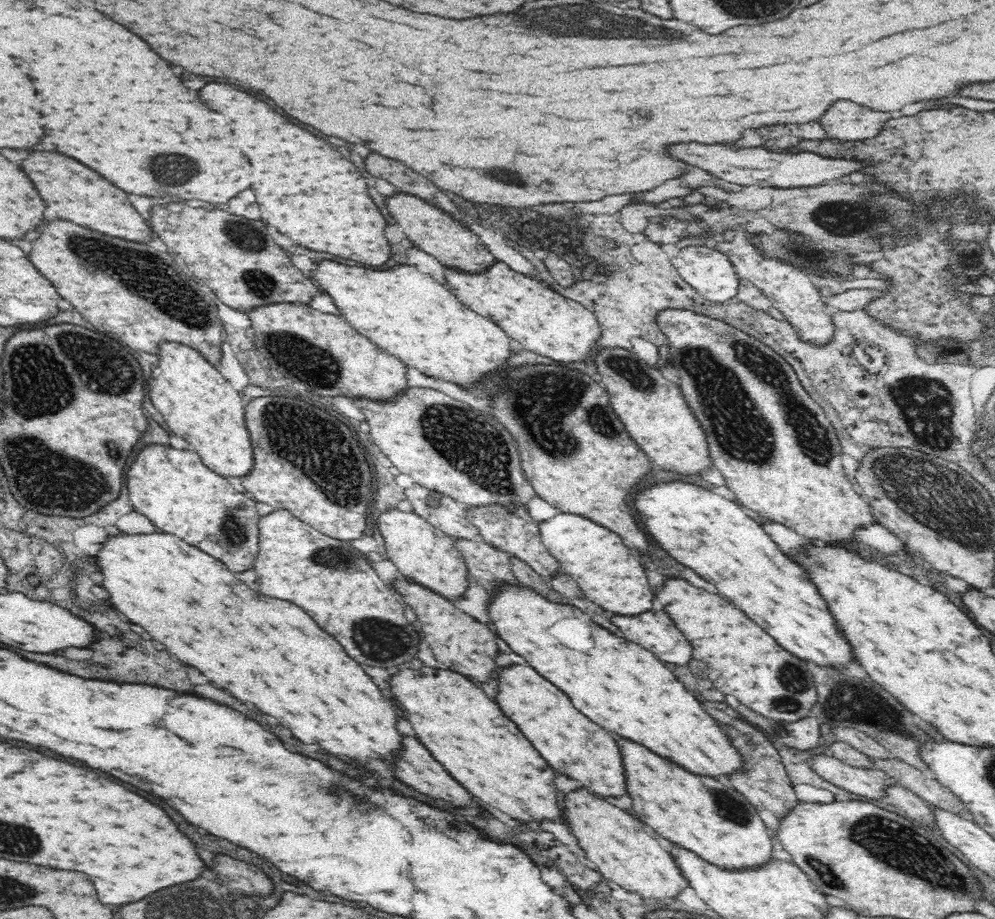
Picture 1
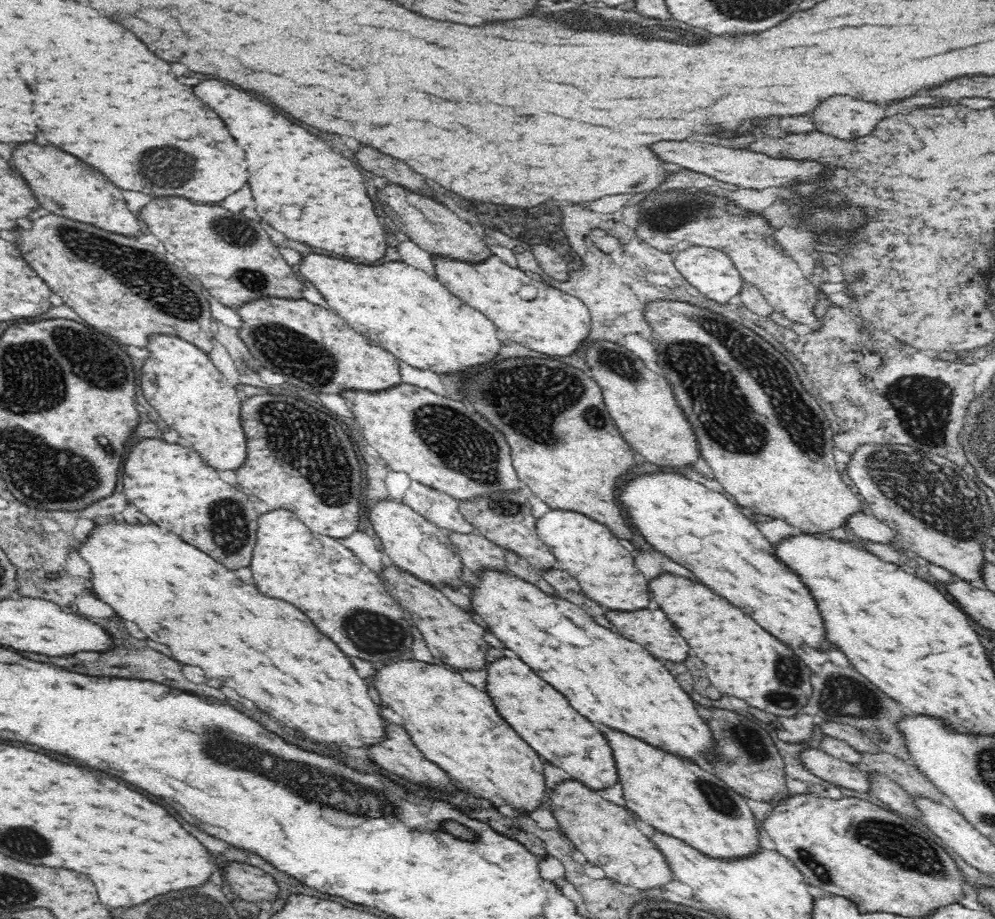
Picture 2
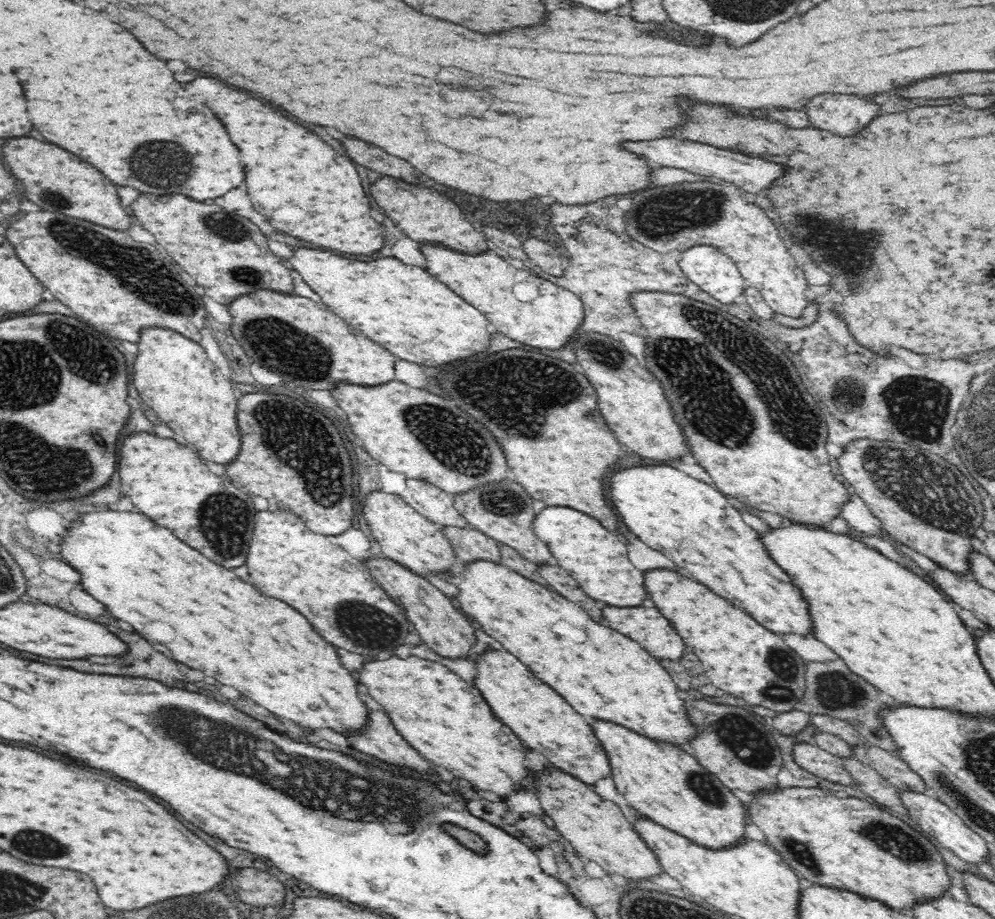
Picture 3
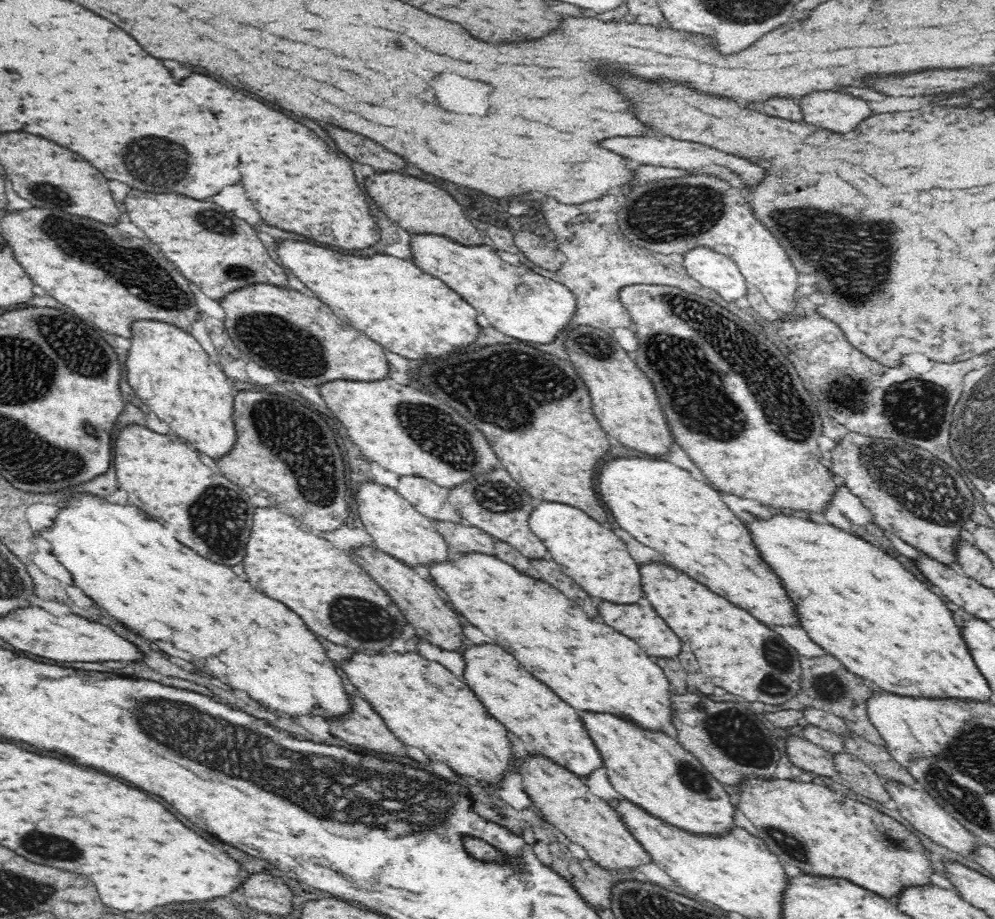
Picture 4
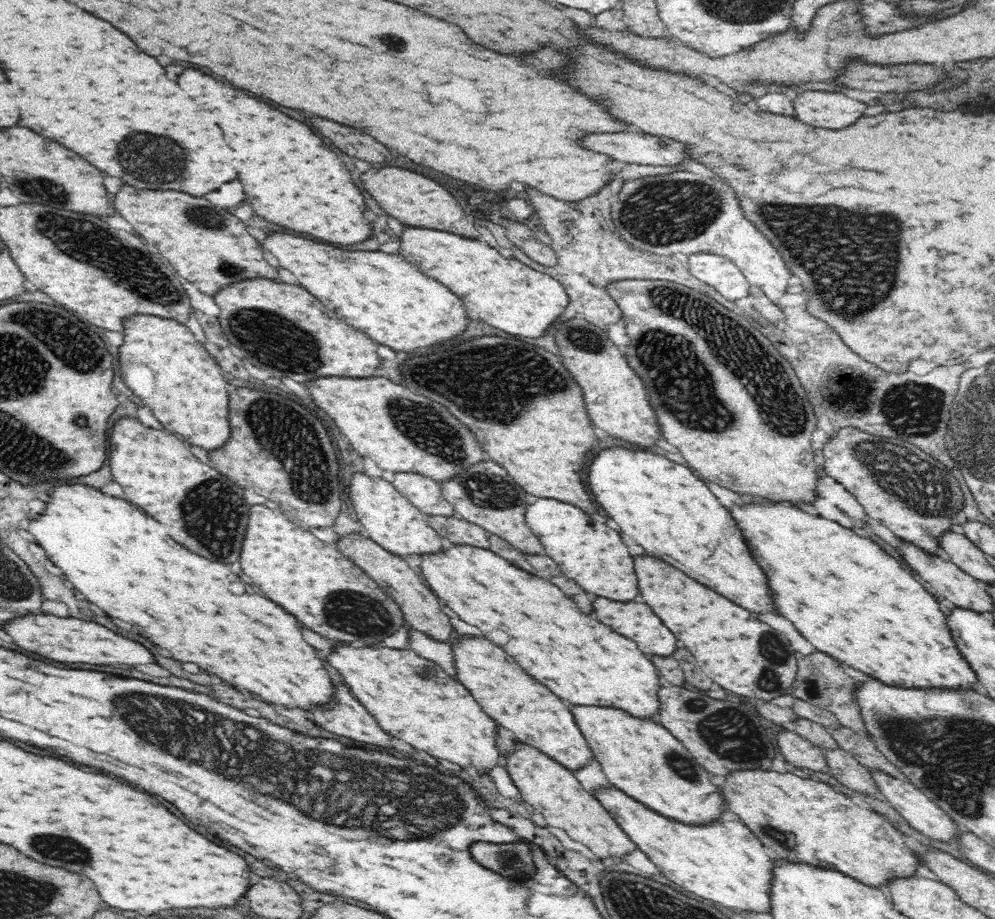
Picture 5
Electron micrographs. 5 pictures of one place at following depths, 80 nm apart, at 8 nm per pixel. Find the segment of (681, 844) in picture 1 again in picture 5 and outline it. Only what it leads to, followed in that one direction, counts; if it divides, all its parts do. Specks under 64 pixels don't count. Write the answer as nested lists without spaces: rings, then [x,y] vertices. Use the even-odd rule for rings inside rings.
[[[571,706],[575,713],[576,724],[587,738],[588,745],[599,762],[601,769],[609,780],[609,784],[621,793],[640,802],[660,814],[681,825],[708,826],[720,822],[727,809],[727,801],[720,791],[720,787],[712,784],[710,773],[694,760],[679,740],[662,724],[641,721],[623,710],[612,708],[598,708],[596,706]]]

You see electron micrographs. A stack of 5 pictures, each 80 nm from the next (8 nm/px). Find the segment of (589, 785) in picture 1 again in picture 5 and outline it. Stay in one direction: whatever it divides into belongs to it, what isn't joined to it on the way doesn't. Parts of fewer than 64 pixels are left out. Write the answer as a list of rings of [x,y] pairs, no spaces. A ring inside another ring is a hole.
[[[462,636],[451,646],[456,655],[456,680],[463,682],[472,692],[488,716],[514,732],[519,744],[542,751],[568,770],[580,770],[594,762],[594,753],[576,724],[571,705],[526,674],[512,656],[490,640]]]

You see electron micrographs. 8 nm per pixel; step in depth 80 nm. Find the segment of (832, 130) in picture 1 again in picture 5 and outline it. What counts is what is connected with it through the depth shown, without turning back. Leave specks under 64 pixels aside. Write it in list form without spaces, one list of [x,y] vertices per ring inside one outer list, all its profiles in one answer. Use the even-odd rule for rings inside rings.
[[[822,90],[802,92],[794,106],[798,120],[810,126],[822,126],[832,130],[845,130],[866,112],[864,102],[848,98],[844,94]]]

